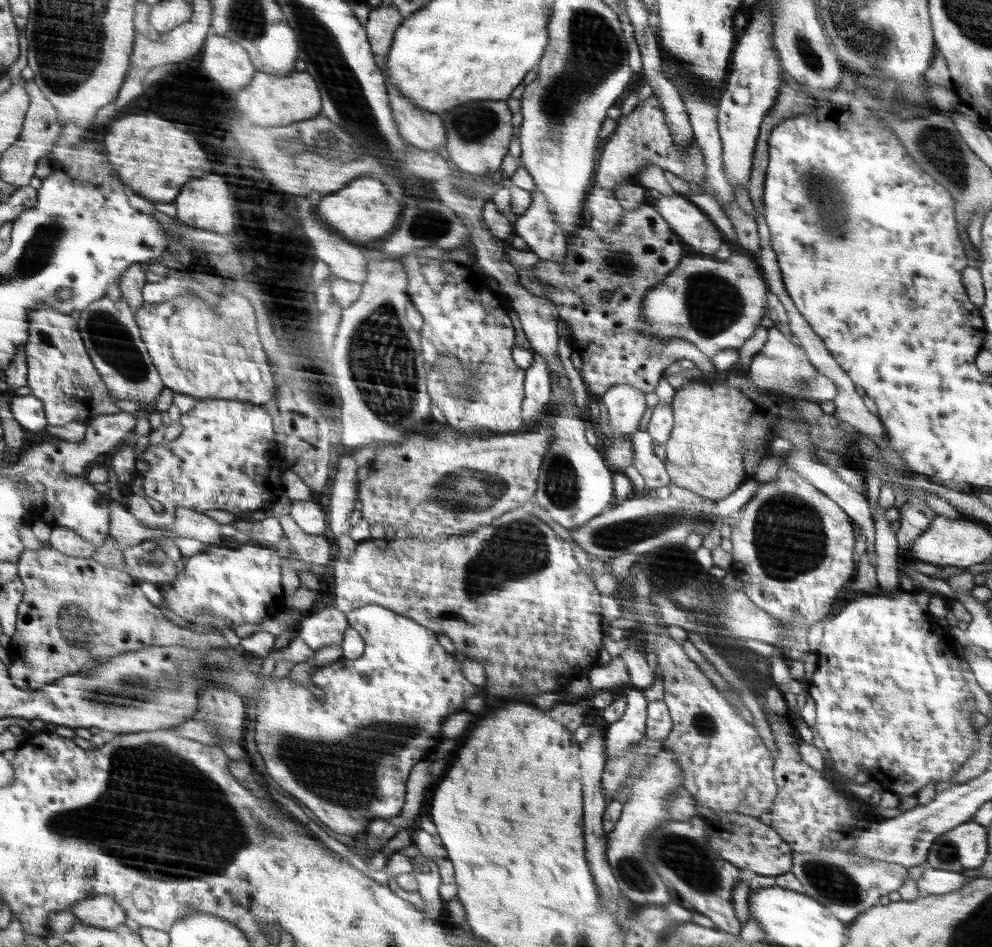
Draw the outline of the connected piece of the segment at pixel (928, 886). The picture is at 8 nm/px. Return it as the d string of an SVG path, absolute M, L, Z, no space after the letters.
M930 868L924 873L915 873L915 883L918 892L920 891L920 896L924 896L924 894L946 894L952 890L958 890L966 882L970 882L970 879L971 874L968 872L960 874L934 868Z

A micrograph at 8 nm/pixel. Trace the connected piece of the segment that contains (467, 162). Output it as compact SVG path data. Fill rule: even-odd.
M476 100L440 115L447 128L446 152L450 165L458 168L458 174L484 178L503 166L502 158L506 158L514 134L514 114L510 114L508 106L504 100Z

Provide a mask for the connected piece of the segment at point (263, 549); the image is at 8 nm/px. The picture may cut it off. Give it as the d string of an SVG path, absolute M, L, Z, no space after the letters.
M252 542L240 548L217 546L212 551L188 558L184 571L173 582L159 586L164 606L191 622L198 614L212 614L210 628L213 629L225 624L236 630L244 624L274 618L285 610L280 562L282 558L270 547Z

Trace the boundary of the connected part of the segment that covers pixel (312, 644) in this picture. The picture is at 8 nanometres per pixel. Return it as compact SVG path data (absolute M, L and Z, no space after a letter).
M332 605L306 613L297 624L294 635L315 651L322 646L340 644L345 630L349 627L346 613Z

